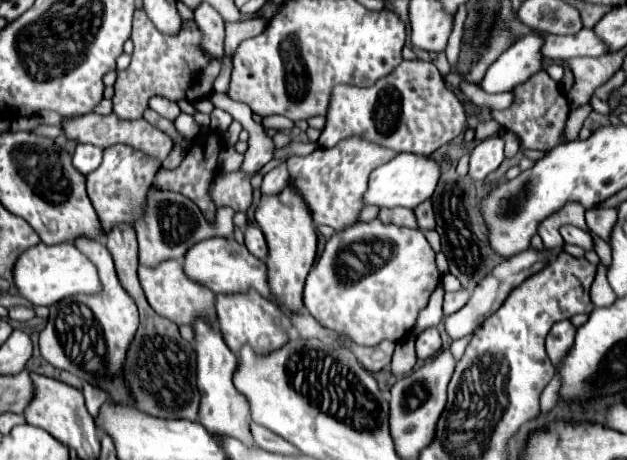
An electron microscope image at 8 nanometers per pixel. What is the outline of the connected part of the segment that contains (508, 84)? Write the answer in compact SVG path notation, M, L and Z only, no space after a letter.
M530 33L508 47L486 71L480 81L480 89L486 93L512 91L516 85L528 81L542 67L540 55L542 41L536 33Z

